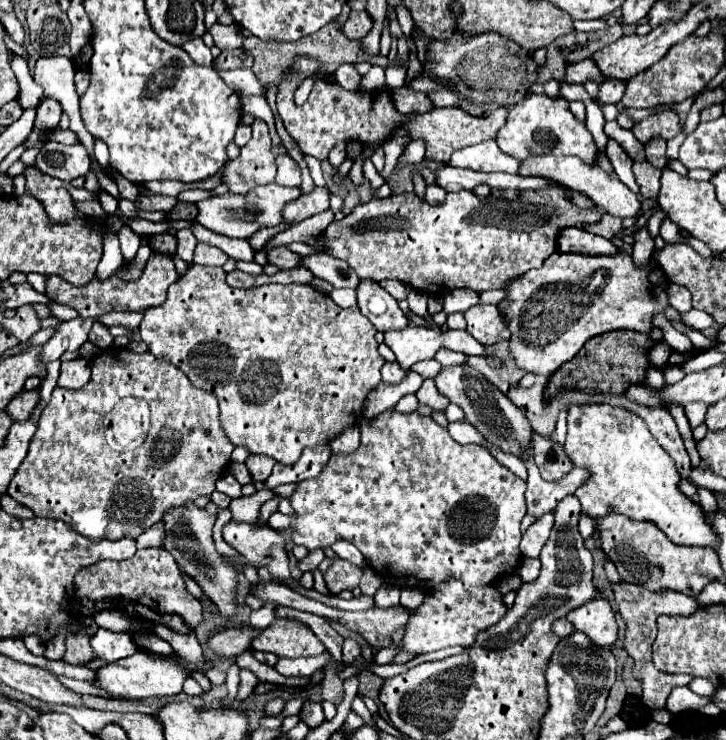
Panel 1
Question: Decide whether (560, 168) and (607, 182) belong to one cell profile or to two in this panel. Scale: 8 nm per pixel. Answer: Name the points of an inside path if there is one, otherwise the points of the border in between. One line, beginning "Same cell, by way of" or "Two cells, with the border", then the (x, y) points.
Same cell, by way of (583, 175)

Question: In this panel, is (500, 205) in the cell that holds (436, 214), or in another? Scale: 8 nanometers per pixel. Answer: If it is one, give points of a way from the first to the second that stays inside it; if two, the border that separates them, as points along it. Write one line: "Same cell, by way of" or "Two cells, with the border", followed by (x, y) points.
Same cell, by way of (441, 211)

